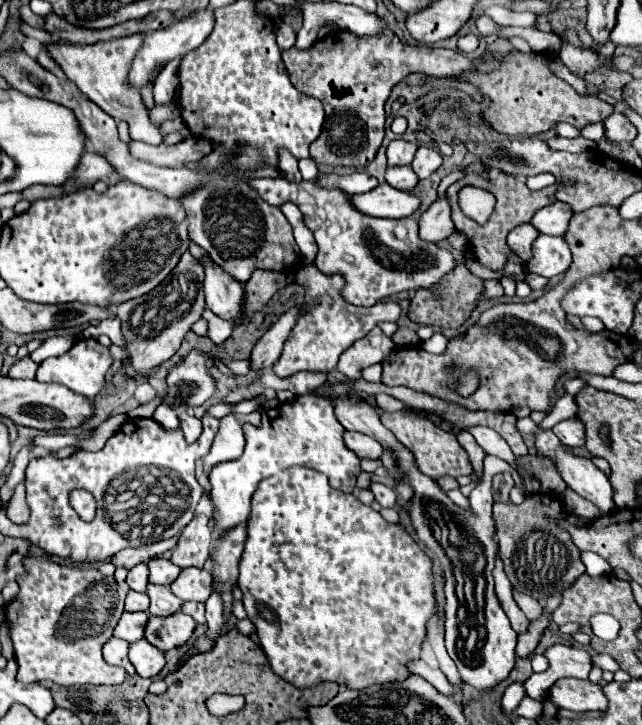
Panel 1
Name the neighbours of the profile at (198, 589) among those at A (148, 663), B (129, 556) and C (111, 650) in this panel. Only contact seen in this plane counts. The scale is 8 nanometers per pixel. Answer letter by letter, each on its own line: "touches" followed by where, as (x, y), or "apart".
A: apart
B: apart
C: apart

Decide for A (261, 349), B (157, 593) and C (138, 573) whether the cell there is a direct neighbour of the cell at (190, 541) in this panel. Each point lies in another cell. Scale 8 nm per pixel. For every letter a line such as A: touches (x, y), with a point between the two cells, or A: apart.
A: apart
B: apart
C: apart

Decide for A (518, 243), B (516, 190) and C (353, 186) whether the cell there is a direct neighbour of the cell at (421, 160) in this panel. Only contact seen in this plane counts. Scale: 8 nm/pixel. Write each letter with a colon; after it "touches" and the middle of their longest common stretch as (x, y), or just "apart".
A: apart
B: apart
C: apart

